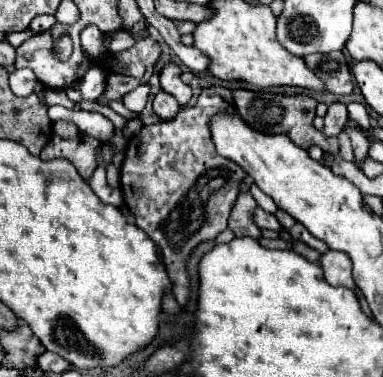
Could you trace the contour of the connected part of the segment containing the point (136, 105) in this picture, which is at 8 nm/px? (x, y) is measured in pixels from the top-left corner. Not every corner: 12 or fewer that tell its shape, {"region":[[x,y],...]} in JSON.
{"region":[[148,83],[126,93],[126,109],[140,113],[150,93]]}

